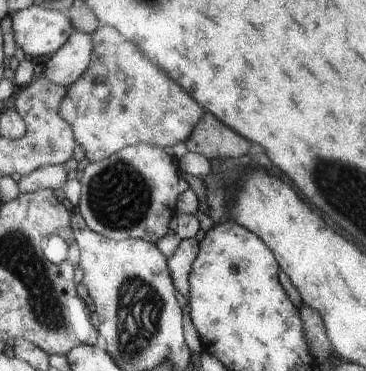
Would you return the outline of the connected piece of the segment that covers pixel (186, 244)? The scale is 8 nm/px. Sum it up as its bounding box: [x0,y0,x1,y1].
[167,238,199,300]

